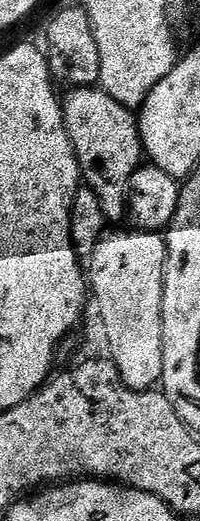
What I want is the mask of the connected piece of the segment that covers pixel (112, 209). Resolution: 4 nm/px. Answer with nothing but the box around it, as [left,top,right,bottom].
[62,87,145,222]

